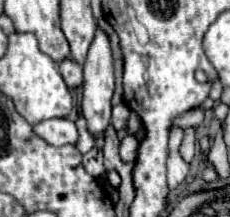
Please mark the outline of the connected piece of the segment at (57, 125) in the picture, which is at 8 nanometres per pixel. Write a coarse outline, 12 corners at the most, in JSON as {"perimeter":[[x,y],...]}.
{"perimeter":[[51,118],[33,132],[51,146],[77,142],[75,122]]}

